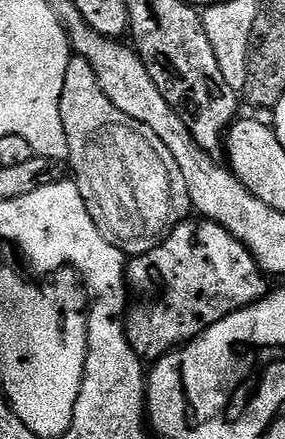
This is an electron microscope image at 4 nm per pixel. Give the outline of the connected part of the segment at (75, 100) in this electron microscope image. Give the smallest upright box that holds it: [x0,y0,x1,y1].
[60,57,192,257]

